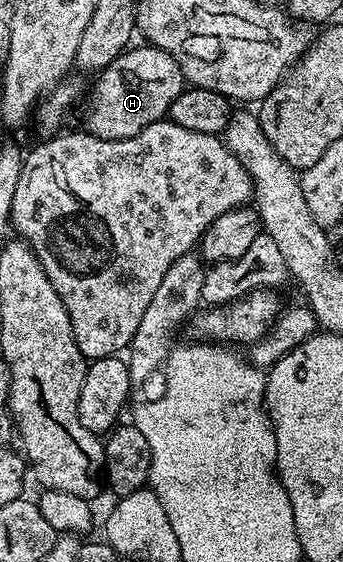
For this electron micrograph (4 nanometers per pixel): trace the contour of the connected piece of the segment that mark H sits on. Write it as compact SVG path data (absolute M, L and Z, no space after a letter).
M128 47L94 77L95 85L92 88L90 85L87 109L83 112L82 127L89 135L106 140L136 136L145 126L164 119L173 102L183 93L183 71L175 59L160 48L135 47Z

